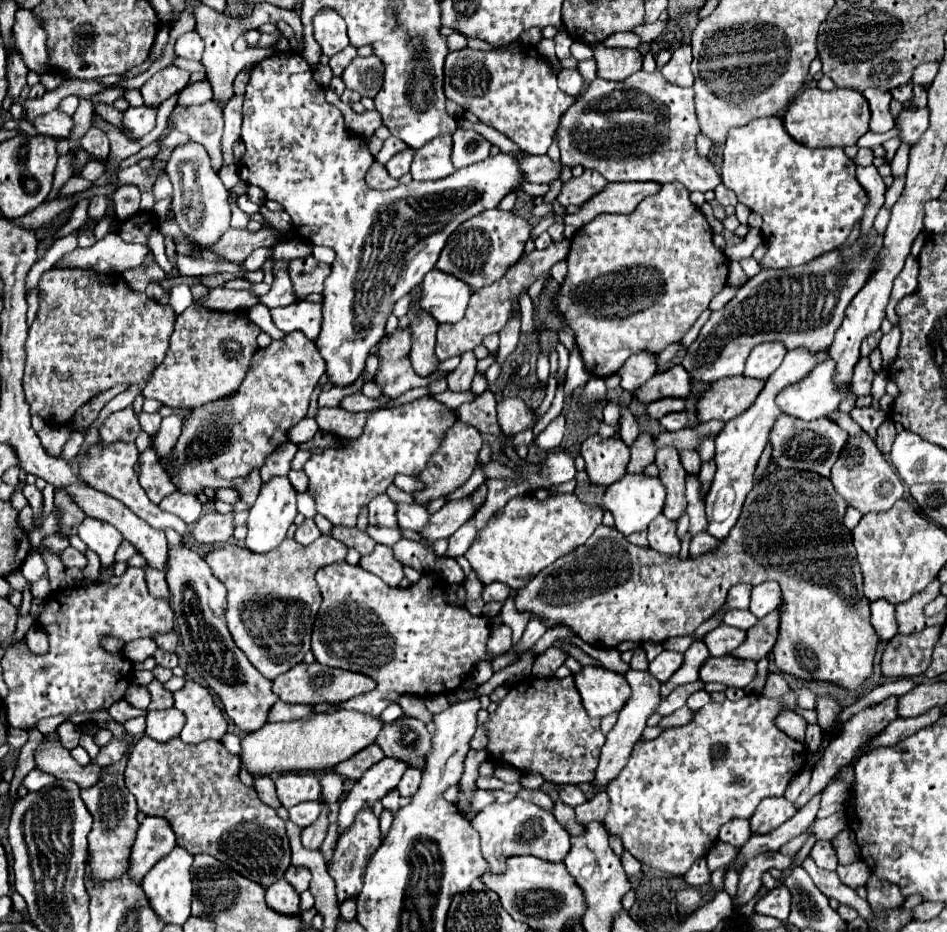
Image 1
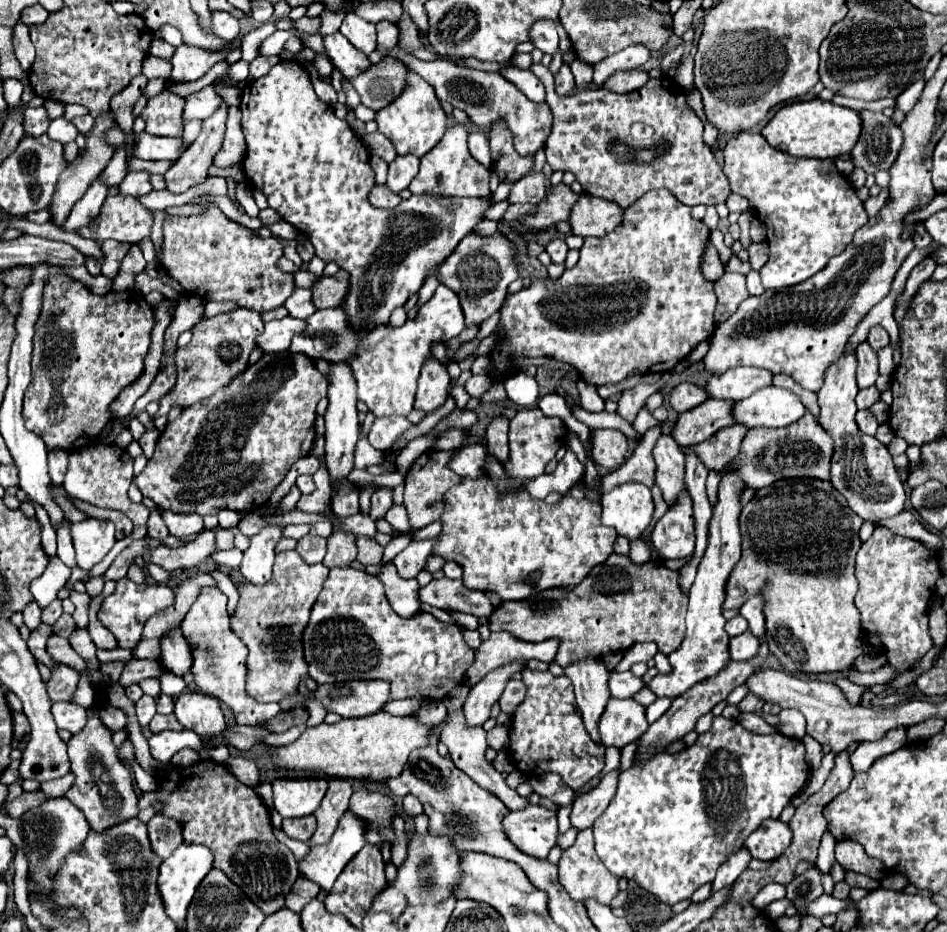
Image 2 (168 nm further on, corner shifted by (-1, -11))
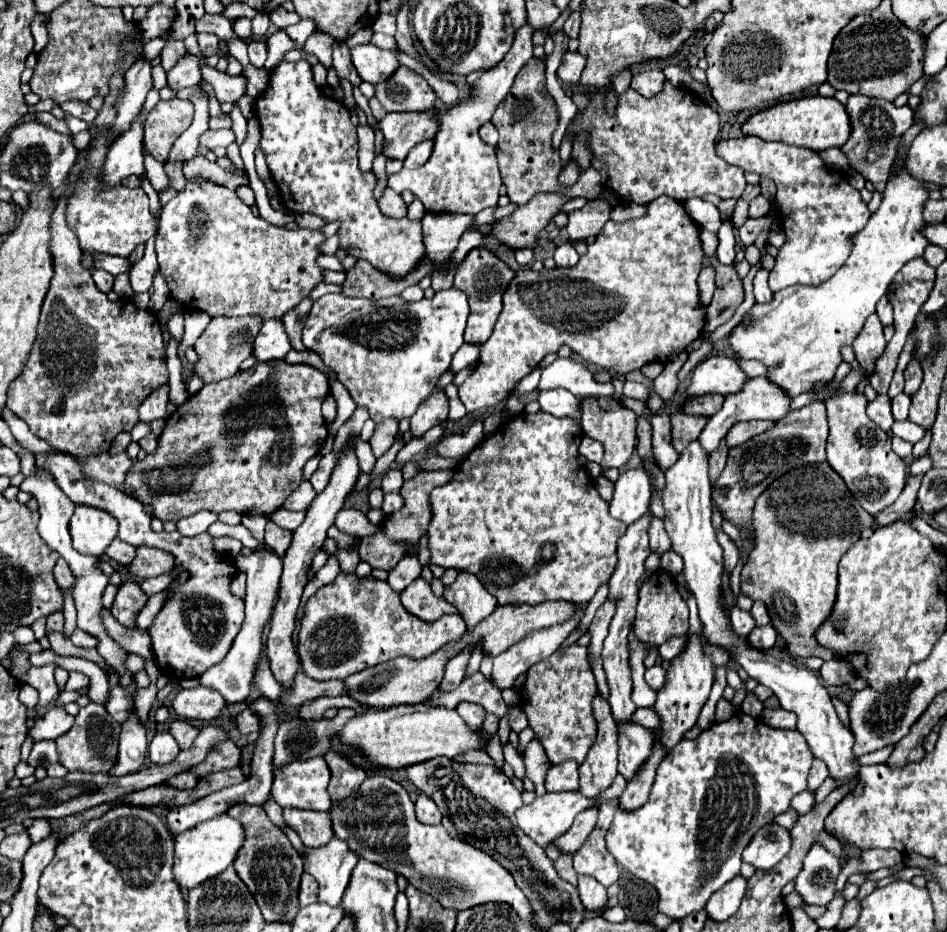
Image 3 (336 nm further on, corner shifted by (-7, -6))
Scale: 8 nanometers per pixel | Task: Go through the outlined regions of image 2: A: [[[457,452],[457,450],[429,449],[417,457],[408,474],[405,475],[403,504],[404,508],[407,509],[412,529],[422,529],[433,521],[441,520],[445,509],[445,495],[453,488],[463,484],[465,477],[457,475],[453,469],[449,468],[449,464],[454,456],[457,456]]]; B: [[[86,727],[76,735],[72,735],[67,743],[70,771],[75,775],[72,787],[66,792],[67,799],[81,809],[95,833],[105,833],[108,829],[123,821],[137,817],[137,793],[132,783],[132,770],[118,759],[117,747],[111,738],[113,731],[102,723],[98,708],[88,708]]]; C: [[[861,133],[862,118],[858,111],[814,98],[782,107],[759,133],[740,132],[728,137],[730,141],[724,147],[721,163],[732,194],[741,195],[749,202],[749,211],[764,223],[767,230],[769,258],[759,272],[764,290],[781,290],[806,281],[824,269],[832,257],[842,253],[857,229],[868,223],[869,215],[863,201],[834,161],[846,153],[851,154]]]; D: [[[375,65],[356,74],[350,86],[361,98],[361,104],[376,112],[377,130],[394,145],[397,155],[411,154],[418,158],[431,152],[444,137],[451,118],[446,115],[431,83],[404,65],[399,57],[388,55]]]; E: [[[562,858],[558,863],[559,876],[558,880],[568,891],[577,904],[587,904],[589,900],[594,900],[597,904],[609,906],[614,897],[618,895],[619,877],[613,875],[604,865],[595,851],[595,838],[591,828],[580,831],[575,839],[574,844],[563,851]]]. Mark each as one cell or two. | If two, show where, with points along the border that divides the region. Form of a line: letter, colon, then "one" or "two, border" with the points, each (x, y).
A: one
B: one
C: two, border (761, 131), (761, 134), (775, 148), (779, 148), (795, 157), (831, 158), (833, 160)
D: two, border (407, 68), (403, 88), (386, 106), (383, 106), (376, 112)
E: one

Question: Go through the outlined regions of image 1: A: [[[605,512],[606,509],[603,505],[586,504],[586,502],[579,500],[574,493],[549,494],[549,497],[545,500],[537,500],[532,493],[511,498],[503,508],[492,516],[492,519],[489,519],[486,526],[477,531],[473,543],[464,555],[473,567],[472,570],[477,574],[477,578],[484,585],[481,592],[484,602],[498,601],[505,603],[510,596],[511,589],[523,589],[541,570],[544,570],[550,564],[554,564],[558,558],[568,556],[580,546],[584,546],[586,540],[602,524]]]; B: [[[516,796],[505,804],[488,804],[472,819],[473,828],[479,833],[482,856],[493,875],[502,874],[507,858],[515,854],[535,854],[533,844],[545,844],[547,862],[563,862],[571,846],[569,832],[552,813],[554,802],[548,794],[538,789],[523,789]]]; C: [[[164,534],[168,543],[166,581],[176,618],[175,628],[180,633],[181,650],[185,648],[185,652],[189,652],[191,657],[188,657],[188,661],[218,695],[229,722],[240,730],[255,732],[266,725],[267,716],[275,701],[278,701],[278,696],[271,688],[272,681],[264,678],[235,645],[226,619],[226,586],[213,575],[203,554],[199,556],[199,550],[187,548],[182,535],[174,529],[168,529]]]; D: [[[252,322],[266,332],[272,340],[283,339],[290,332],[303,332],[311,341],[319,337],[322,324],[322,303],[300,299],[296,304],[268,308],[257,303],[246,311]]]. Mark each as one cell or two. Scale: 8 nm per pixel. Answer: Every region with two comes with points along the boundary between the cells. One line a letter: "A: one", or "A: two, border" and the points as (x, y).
A: two, border (484, 585), (491, 582), (502, 582), (510, 589)
B: two, border (516, 797), (533, 802), (551, 812)
C: one
D: two, border (270, 310), (271, 320), (286, 334)

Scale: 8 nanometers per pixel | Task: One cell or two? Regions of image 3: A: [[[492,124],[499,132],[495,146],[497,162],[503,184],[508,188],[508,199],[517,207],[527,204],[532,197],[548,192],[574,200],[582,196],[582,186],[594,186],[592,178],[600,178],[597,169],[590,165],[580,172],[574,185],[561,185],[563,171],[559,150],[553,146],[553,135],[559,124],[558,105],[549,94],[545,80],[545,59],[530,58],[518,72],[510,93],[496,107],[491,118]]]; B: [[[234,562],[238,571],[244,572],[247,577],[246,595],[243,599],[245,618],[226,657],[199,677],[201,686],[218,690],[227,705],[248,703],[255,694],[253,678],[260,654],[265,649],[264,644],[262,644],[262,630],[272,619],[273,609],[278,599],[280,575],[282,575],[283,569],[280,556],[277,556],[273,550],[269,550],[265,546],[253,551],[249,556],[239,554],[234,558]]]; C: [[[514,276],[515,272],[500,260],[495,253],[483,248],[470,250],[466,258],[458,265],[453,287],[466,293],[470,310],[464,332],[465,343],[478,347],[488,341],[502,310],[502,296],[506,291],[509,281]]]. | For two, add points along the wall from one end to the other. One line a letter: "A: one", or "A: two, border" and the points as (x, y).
A: one
B: one
C: one

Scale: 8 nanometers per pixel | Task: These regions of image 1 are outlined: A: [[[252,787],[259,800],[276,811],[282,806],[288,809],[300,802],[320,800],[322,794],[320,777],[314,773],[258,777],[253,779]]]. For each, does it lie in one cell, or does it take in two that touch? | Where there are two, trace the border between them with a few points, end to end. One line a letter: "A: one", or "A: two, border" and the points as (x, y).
A: two, border (273, 778), (276, 796), (282, 805)

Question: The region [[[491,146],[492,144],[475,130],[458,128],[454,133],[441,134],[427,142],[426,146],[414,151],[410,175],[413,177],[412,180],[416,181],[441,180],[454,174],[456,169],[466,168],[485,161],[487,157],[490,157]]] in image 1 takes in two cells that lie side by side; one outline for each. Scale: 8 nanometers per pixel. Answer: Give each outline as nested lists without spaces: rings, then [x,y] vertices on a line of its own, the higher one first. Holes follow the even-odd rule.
[[[458,128],[452,133],[451,159],[456,169],[466,168],[490,157],[491,146],[479,132]]]
[[[452,133],[441,134],[414,151],[410,166],[412,180],[435,181],[451,176],[456,171],[452,156]]]

